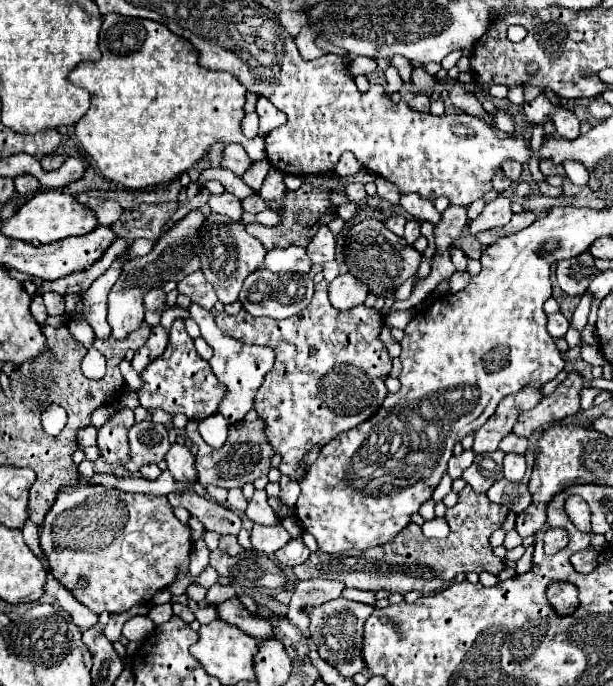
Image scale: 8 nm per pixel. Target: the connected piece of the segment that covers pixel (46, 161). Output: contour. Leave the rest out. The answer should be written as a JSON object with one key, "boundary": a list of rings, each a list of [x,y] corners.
{"boundary":[[[51,153],[51,155],[45,155],[45,157],[41,159],[41,167],[43,167],[45,171],[51,171],[51,169],[57,169],[57,167],[61,167],[61,165],[63,165],[63,161],[65,161],[65,155]]]}

